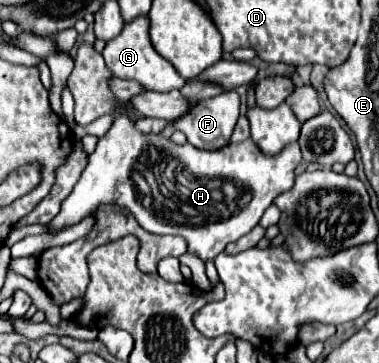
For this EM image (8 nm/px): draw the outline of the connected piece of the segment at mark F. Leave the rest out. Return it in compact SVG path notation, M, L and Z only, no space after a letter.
M226 90L214 98L196 102L180 120L168 122L174 130L186 134L188 142L202 150L218 150L228 142L240 116L240 96Z

